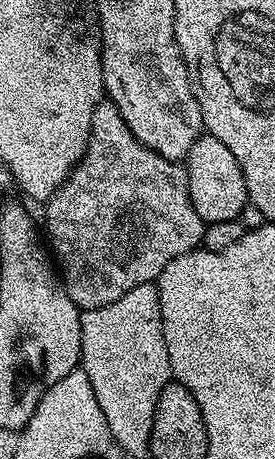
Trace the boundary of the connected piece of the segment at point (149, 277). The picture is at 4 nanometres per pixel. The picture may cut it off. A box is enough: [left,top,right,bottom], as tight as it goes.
[43,99,207,311]

